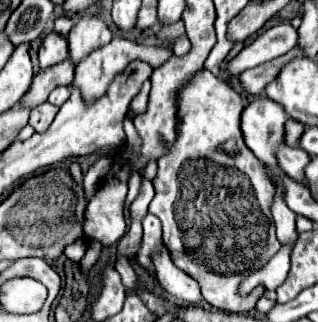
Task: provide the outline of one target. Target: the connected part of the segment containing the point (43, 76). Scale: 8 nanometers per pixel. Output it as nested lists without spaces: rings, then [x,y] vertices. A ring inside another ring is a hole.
[[[67,58],[55,66],[39,70],[33,78],[29,92],[25,94],[25,100],[21,100],[21,104],[35,108],[37,104],[45,102],[47,96],[51,94],[51,90],[55,90],[57,86],[67,86],[73,82],[73,72],[75,72],[75,64],[71,58]]]

